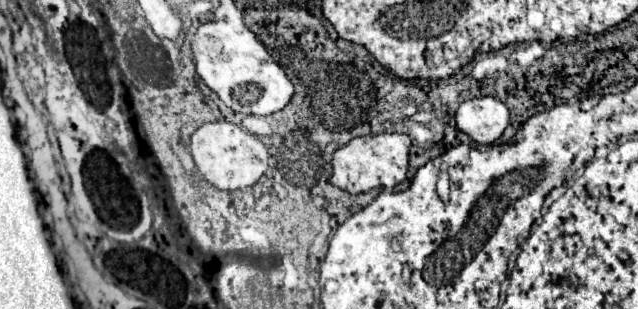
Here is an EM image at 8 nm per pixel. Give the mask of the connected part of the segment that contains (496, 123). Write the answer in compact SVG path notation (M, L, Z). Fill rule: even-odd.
M492 96L466 100L456 110L456 126L478 144L496 142L508 126L510 112L504 102Z

